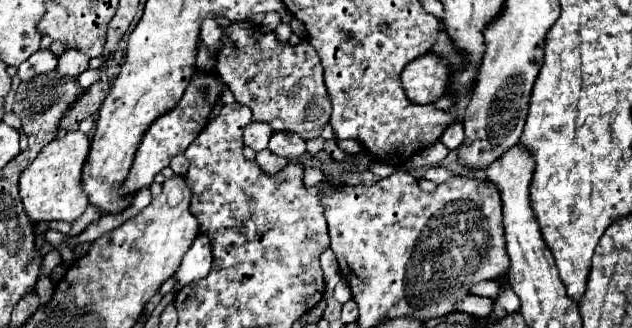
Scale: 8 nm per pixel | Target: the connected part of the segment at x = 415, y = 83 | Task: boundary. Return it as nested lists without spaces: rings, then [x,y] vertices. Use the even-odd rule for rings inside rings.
[[[435,52],[415,58],[401,74],[405,94],[415,104],[433,104],[449,90],[451,66]]]

